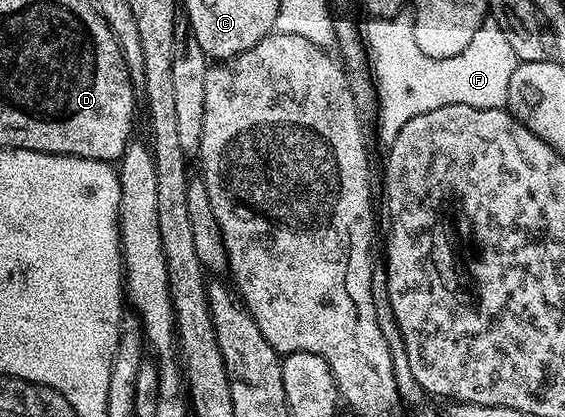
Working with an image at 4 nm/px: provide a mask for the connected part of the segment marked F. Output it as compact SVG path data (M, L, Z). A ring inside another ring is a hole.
M391 17L371 19L366 23L368 25L362 26L361 34L369 58L369 69L371 65L372 71L375 72L375 89L379 92L379 137L383 143L390 142L392 136L398 133L401 127L405 127L405 123L409 123L409 119L413 119L425 111L437 111L437 107L464 105L478 109L501 109L506 106L509 81L513 79L517 62L513 55L513 47L509 47L501 27L497 27L495 21L490 19L484 21L481 28L473 35L471 42L465 47L465 51L451 57L453 71L443 69L441 77L447 77L443 81L431 79L431 75L427 75L427 77L411 75L411 41L405 41L405 43L391 41L391 35L389 35L389 29L393 27Z

